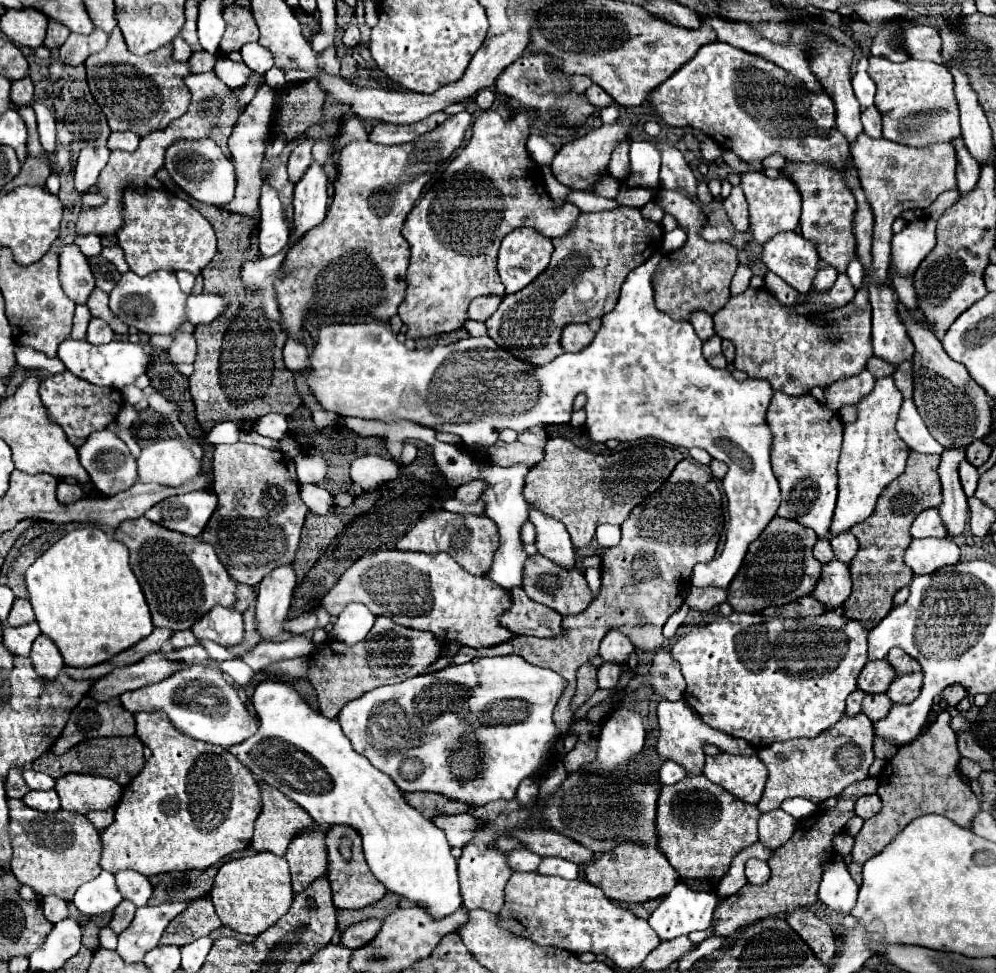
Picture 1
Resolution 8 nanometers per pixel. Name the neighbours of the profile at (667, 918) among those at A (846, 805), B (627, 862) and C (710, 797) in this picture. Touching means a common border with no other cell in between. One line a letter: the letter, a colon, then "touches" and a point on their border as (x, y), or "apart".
A: touches (713, 915)
B: touches (670, 890)
C: touches (695, 889)

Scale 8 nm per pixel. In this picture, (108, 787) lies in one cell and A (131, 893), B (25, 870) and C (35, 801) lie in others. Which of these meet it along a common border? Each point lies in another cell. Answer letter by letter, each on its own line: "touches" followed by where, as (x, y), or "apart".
A: apart
B: touches (73, 811)
C: touches (58, 797)

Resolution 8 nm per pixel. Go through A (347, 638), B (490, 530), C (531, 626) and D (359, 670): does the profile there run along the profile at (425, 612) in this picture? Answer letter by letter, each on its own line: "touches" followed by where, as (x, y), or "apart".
A: touches (359, 602)
B: touches (446, 553)
C: touches (505, 611)
D: touches (413, 628)

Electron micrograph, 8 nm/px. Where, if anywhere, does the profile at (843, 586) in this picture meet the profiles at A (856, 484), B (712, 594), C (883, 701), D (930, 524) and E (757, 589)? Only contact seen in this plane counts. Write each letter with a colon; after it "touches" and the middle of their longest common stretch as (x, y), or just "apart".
A: apart
B: apart
C: apart
D: apart
E: touches (818, 580)

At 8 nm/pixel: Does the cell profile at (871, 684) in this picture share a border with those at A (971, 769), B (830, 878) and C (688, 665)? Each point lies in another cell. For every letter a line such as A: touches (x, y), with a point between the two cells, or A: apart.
A: apart
B: apart
C: touches (859, 673)

